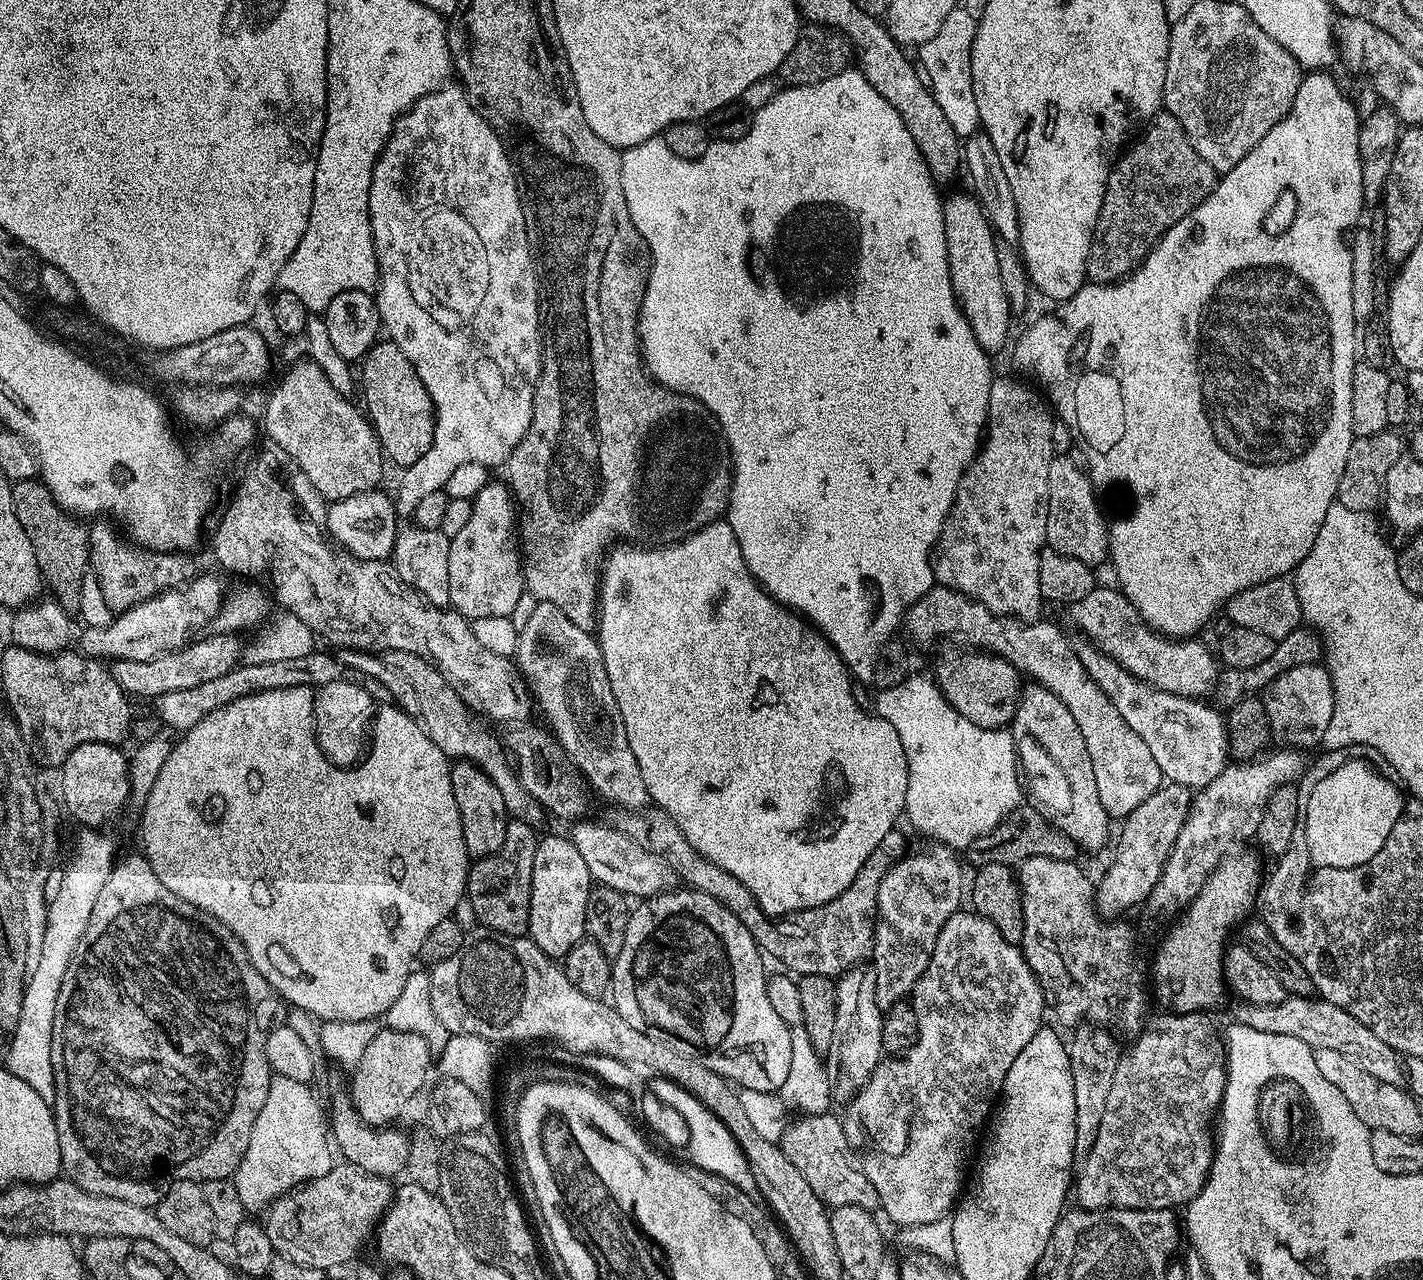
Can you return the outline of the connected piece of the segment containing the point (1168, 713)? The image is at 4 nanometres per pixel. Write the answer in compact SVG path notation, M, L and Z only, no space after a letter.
M1080 638L1080 641L1077 639L1074 647L1082 666L1086 666L1086 674L1090 674L1090 678L1094 678L1096 685L1114 702L1114 708L1118 710L1118 714L1122 714L1126 726L1130 726L1130 730L1134 730L1134 734L1138 734L1138 738L1146 742L1150 754L1154 754L1154 762L1158 762L1158 770L1165 781L1199 790L1214 782L1218 774L1222 774L1224 767L1230 763L1228 725L1225 717L1215 712L1215 707L1207 708L1199 699L1180 696L1177 692L1163 692L1142 682L1087 638Z

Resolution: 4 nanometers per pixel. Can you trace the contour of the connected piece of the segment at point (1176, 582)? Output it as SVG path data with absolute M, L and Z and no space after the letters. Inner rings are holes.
M1312 70L1301 79L1300 90L1288 114L1274 125L1270 134L1266 134L1266 138L1262 138L1262 142L1258 142L1258 146L1254 146L1254 150L1250 150L1250 154L1246 154L1246 158L1242 158L1242 162L1238 162L1238 166L1234 166L1229 172L1223 173L1217 179L1215 190L1197 208L1190 210L1190 214L1186 214L1186 218L1182 218L1174 226L1170 226L1170 230L1164 232L1160 241L1148 251L1148 256L1132 275L1125 276L1123 280L1118 280L1114 284L1085 283L1084 287L1078 290L1078 294L1074 294L1069 300L1063 301L1057 307L1060 308L1057 312L1048 312L1041 320L1034 321L1021 334L1016 349L1014 349L1015 344L1011 349L1013 362L1025 372L1025 374L1023 373L1025 377L1033 376L1048 391L1049 397L1047 396L1047 399L1050 401L1055 415L1066 422L1066 426L1074 434L1075 443L1087 455L1089 462L1087 474L1092 480L1092 487L1096 489L1097 497L1103 498L1105 501L1108 499L1112 503L1113 512L1112 516L1110 512L1108 526L1108 554L1110 565L1112 564L1113 570L1116 571L1117 581L1115 580L1115 583L1125 598L1134 606L1134 610L1138 610L1138 614L1143 620L1155 632L1161 632L1164 636L1173 638L1195 637L1199 633L1196 631L1206 627L1208 619L1219 608L1221 611L1227 605L1228 600L1234 598L1234 594L1238 594L1250 586L1258 586L1258 582L1278 580L1295 573L1296 568L1306 558L1306 554L1310 554L1310 546L1314 546L1314 538L1318 538L1318 530L1322 530L1322 518L1326 518L1326 510L1330 510L1330 506L1337 503L1338 482L1342 478L1342 470L1346 470L1346 458L1350 458L1350 446L1354 439L1352 431L1352 379L1358 363L1358 325L1354 318L1353 295L1350 294L1352 249L1346 237L1350 230L1357 227L1356 219L1359 218L1360 211L1365 211L1366 205L1364 202L1364 167L1360 157L1360 122L1362 118L1357 114L1356 108L1352 104L1351 95L1346 94L1345 89L1344 92L1340 89L1339 82L1331 76L1332 74L1328 70ZM1290 186L1296 188L1296 192L1300 196L1300 216L1294 217L1296 228L1292 228L1292 232L1288 232L1288 236L1279 236L1279 238L1264 236L1264 232L1260 232L1260 219L1267 217L1268 203L1271 203L1271 200L1276 200L1276 192L1287 190Z

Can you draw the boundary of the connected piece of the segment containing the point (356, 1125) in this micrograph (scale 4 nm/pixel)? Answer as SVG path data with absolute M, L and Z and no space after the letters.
M336 1074L330 1077L331 1108L328 1113L329 1131L341 1156L347 1163L357 1166L362 1171L374 1176L394 1178L407 1167L411 1141L395 1128L375 1128L364 1122L354 1110L351 1093Z

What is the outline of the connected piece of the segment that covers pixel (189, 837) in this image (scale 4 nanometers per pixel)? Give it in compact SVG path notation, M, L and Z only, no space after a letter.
M286 686L278 690L262 690L258 694L246 694L246 698L238 698L234 702L214 710L212 714L206 714L206 718L202 718L196 726L183 733L173 743L166 762L162 762L162 770L159 771L154 786L147 796L143 797L144 813L140 816L140 844L144 847L141 848L142 855L148 859L154 874L158 874L158 882L164 883L166 890L178 894L178 898L190 902L190 906L198 906L206 914L218 918L218 922L222 922L222 926L226 926L240 939L250 962L256 967L258 974L262 974L262 978L266 978L269 989L275 995L277 992L282 999L289 1000L288 1004L291 1007L301 1008L315 1016L320 1022L326 1020L376 1020L383 1017L384 1012L390 1010L390 1006L394 1006L394 998L398 998L398 994L402 994L402 986L406 986L406 978L414 970L414 965L422 950L422 942L426 942L426 934L430 934L430 930L434 930L434 926L438 926L438 922L449 919L455 913L458 902L465 899L470 857L466 850L466 842L462 842L462 818L458 810L458 802L454 802L454 786L450 786L452 770L449 757L445 756L441 748L434 746L432 739L424 733L423 727L418 723L417 717L406 715L401 708L396 707L395 703L381 703L378 708L380 725L376 724L371 729L370 747L367 749L366 755L353 767L340 767L332 765L327 760L316 741L313 697L313 689L309 686Z

